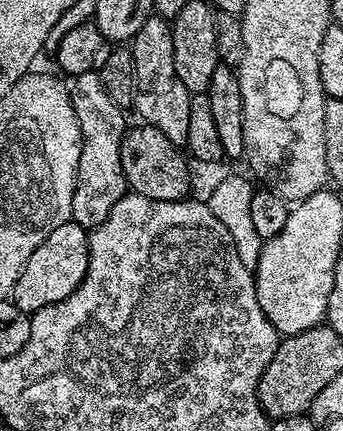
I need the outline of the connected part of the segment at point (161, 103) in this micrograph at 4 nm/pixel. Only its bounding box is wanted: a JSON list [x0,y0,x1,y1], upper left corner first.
[130,16,192,146]

